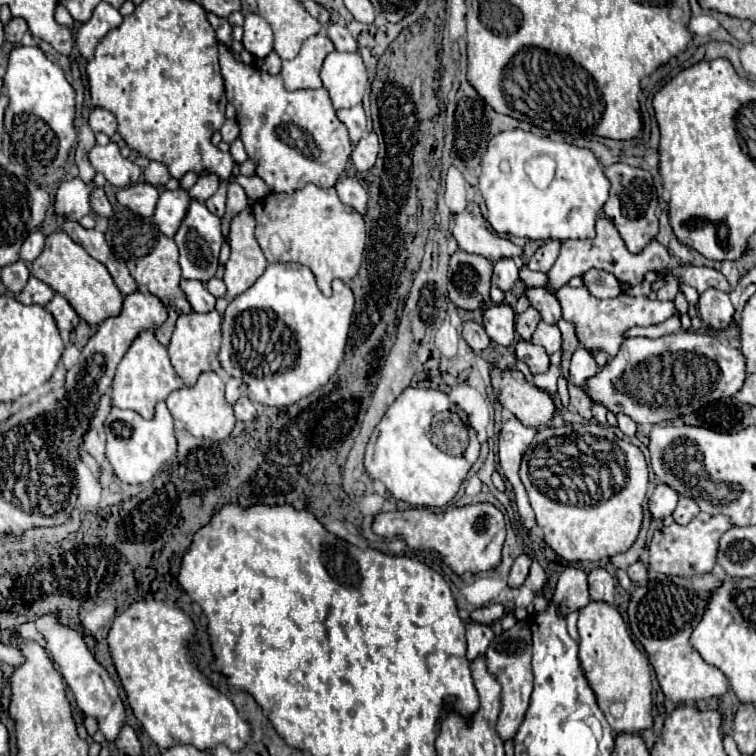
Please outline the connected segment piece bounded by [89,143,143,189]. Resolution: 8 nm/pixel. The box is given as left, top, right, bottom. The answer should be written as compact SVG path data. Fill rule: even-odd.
M109 143L105 147L95 145L89 151L89 161L95 167L95 171L103 173L105 179L115 185L117 189L123 189L127 185L135 185L143 173L143 169L121 155L117 143Z

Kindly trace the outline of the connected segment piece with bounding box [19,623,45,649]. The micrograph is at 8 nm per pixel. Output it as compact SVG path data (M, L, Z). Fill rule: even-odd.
M25 623L23 627L21 627L21 631L19 631L25 639L33 639L33 641L37 641L43 649L45 649L45 641L43 641L43 635L35 629L35 625L33 623Z

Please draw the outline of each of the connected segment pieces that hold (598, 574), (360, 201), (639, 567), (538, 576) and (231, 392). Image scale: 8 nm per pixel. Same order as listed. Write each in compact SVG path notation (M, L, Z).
M595 569L589 573L589 593L593 601L613 603L615 579L605 569Z
M341 177L335 185L339 199L355 209L359 215L367 215L367 191L361 187L357 179L351 177Z
M637 561L635 565L627 567L627 575L629 575L629 579L633 583L643 583L647 579L647 569L645 569L645 565L641 561Z
M533 561L529 577L525 579L525 587L529 587L531 591L543 591L545 583L547 583L547 575L545 575L543 567L537 561Z
M235 377L227 379L227 383L225 383L225 399L227 399L231 405L233 405L243 393L245 393L243 381L239 381L239 379L235 379Z

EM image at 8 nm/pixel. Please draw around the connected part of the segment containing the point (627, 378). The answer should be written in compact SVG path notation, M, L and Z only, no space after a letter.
M679 331L659 339L647 339L647 337L625 339L617 357L609 359L607 365L587 381L587 395L593 401L603 403L615 415L617 413L629 415L635 423L665 423L675 417L689 415L689 409L697 411L705 401L733 397L743 387L745 377L747 377L745 361L739 349L721 343L713 335Z

